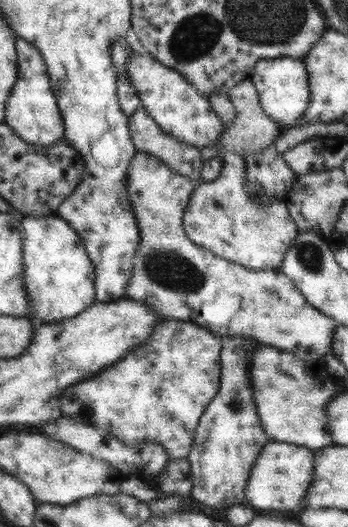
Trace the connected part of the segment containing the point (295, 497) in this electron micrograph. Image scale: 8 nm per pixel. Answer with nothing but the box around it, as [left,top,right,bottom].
[245,441,315,511]

